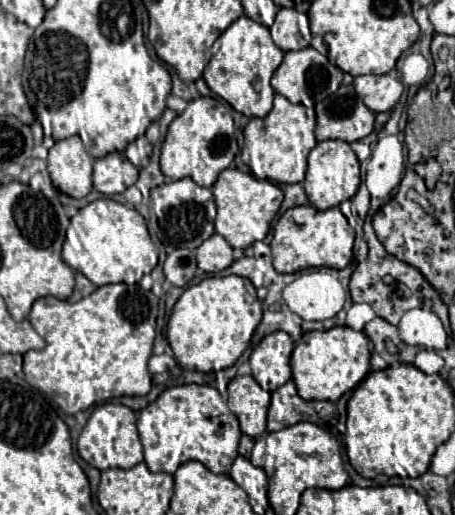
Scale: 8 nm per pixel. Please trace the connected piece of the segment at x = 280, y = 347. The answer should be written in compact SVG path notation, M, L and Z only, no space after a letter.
M276 331L266 335L254 353L250 355L252 375L264 387L264 391L276 391L276 387L284 385L292 377L290 355L294 349L294 341L288 333Z

